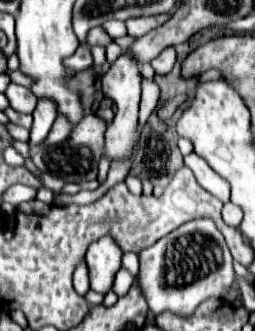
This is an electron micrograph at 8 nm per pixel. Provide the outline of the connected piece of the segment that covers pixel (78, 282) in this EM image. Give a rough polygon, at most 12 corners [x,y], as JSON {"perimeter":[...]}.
{"perimeter":[[86,263],[74,271],[74,289],[78,295],[86,295],[88,271]]}

